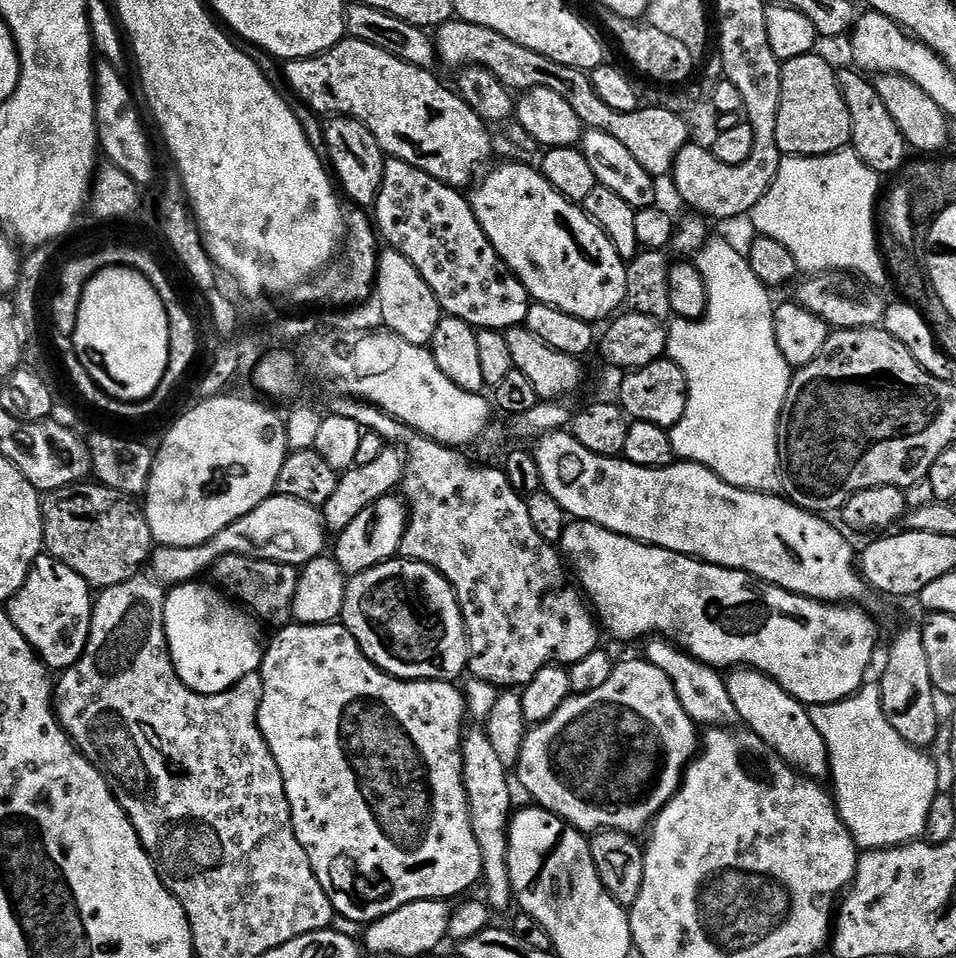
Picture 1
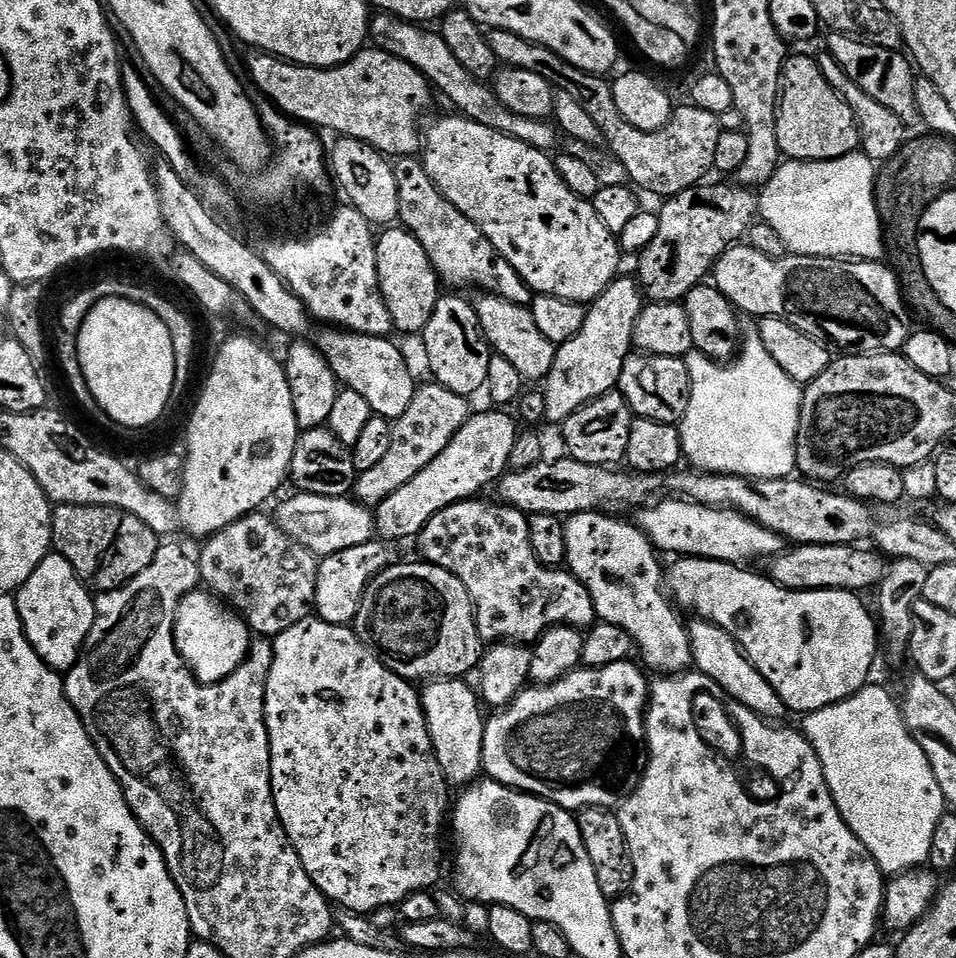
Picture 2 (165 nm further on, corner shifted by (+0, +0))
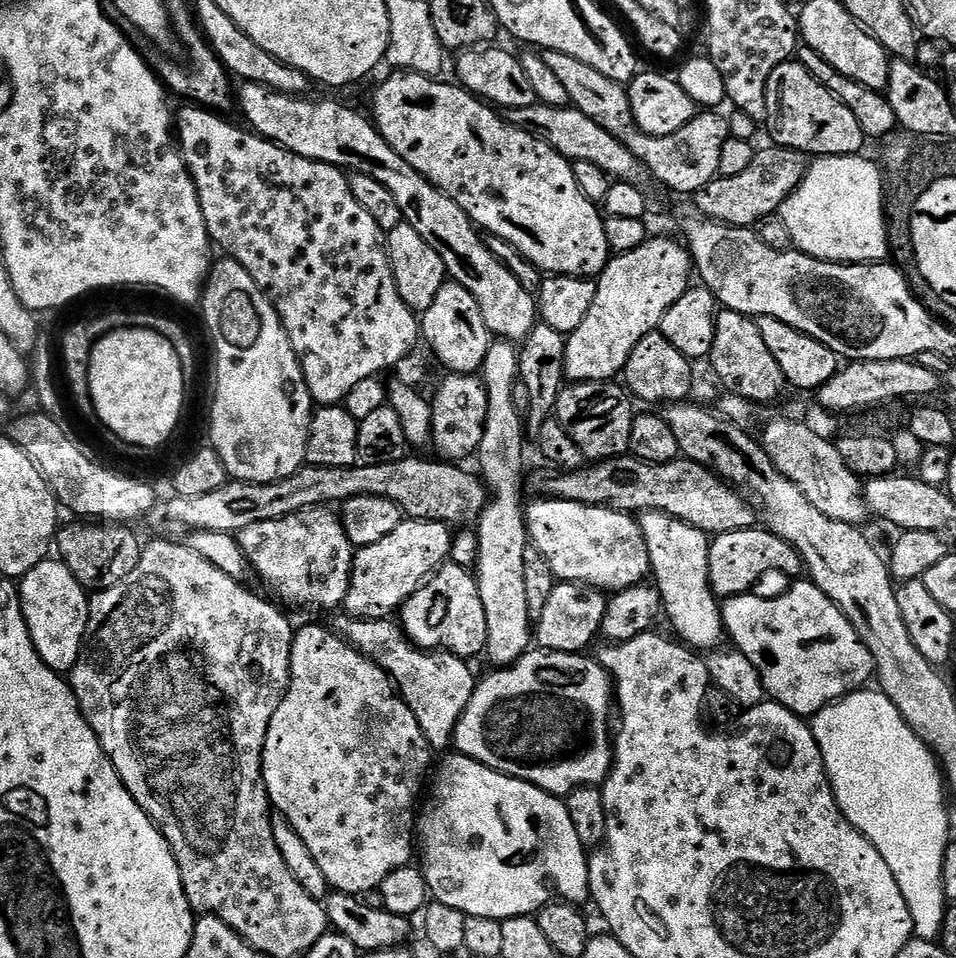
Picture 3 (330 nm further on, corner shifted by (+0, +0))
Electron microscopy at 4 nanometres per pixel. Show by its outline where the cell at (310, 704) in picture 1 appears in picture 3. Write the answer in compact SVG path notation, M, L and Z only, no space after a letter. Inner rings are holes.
M308 624L305 628L295 629L292 637L288 693L282 698L278 710L274 710L274 718L270 718L262 754L262 770L271 807L288 820L299 838L305 842L310 854L318 862L319 869L326 876L329 889L363 897L365 893L379 889L380 883L390 874L413 863L414 809L421 799L420 791L424 788L424 779L428 776L428 767L432 764L434 752L428 747L422 734L422 726L418 726L418 718L414 718L410 706L406 706L391 678L377 664L370 662L370 658L366 658L357 648L352 647L343 636L337 634L331 627L328 628L323 628L320 624Z

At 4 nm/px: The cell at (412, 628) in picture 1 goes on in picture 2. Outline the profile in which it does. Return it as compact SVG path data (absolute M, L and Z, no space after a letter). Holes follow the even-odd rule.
M393 562L374 577L362 598L354 631L403 680L431 682L437 678L462 678L482 660L482 641L472 599L466 586L450 570L419 563Z

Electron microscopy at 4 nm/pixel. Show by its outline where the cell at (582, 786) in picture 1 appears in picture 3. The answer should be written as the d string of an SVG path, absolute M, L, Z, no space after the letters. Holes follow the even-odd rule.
M529 650L524 653L521 660L507 666L497 667L489 671L482 680L479 681L462 714L462 718L456 727L456 738L454 748L461 756L469 756L471 760L482 762L488 768L493 768L495 772L501 772L507 776L513 776L519 780L530 782L538 786L544 792L549 792L551 796L567 797L569 792L575 788L586 788L589 786L603 785L608 778L608 773L612 771L614 759L614 744L610 739L610 728L608 732L608 715L614 712L614 685L608 671L600 665L599 659L588 657L588 654L577 654L574 652L546 652L543 650Z

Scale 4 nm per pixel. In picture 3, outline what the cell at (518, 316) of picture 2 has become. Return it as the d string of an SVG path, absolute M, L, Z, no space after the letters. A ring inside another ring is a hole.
M244 82L239 87L240 112L248 119L246 124L251 131L302 158L310 158L323 164L333 164L336 168L347 170L349 173L361 172L374 178L374 182L382 182L382 186L386 186L386 190L394 194L398 207L404 215L404 223L414 226L414 230L418 230L418 234L426 238L426 243L434 246L434 250L438 250L438 258L442 258L445 273L455 283L470 290L474 302L478 302L478 310L482 310L482 322L486 322L489 333L493 337L513 342L522 342L528 337L532 327L538 323L537 297L528 292L526 286L522 286L522 282L514 278L514 274L510 274L505 264L498 262L498 258L490 254L481 229L472 223L466 210L462 210L462 206L458 206L454 198L450 198L442 190L435 188L425 176L418 174L418 170L414 170L414 166L410 166L410 162L406 162L402 154L394 151L365 113L363 116L362 113L355 112L354 109L347 108L346 105L339 104L336 100L304 100L308 98L301 98L299 95L287 96L261 84Z

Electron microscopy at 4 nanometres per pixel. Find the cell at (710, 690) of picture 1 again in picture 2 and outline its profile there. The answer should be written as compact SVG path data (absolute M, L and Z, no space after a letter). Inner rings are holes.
M603 511L580 512L564 520L566 532L567 571L577 576L586 586L590 598L596 607L597 617L605 624L622 626L638 649L639 659L656 671L656 674L679 674L693 667L692 639L688 633L688 624L679 616L677 605L666 591L666 572L660 569L661 557L652 547L648 535L640 531L635 523L615 520L615 515Z

